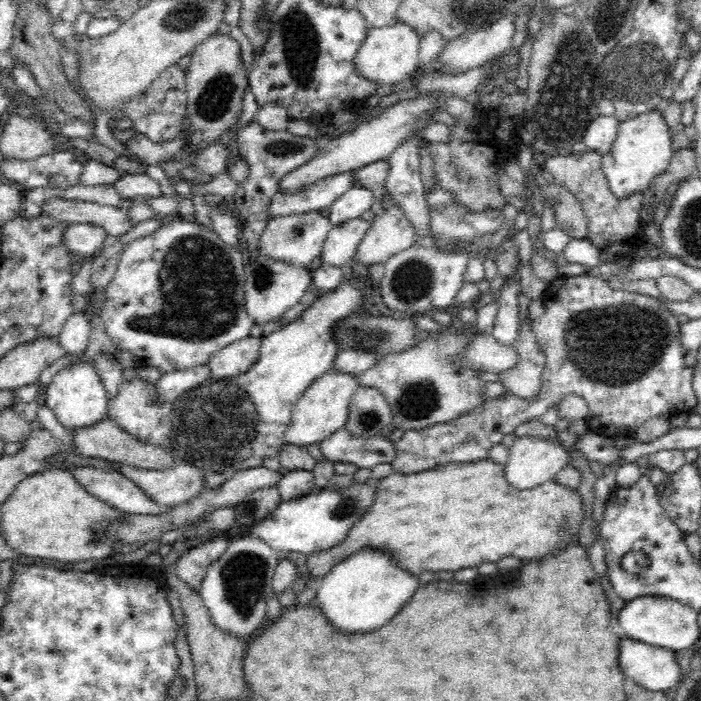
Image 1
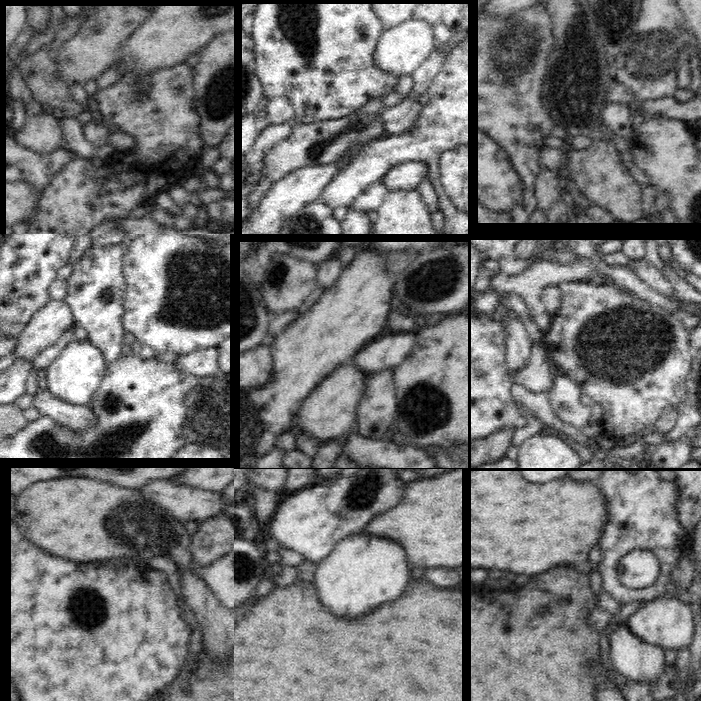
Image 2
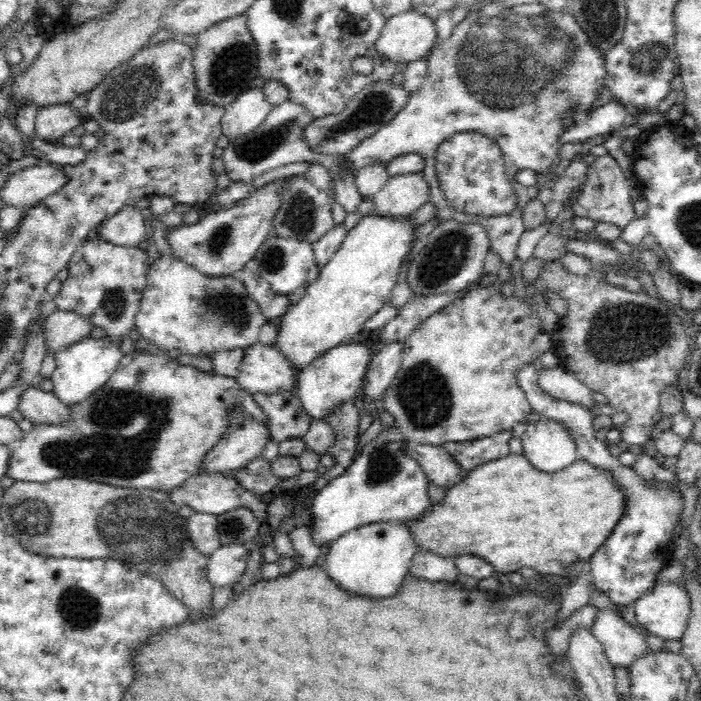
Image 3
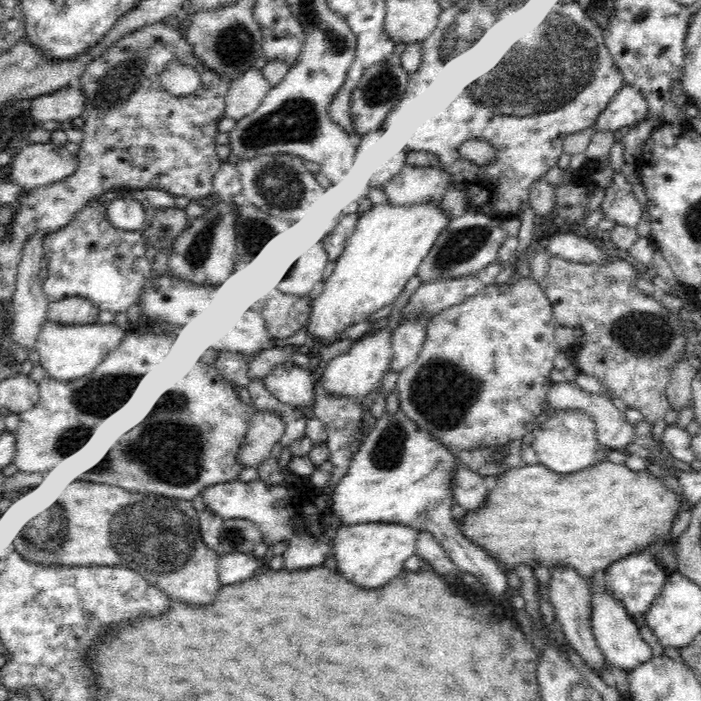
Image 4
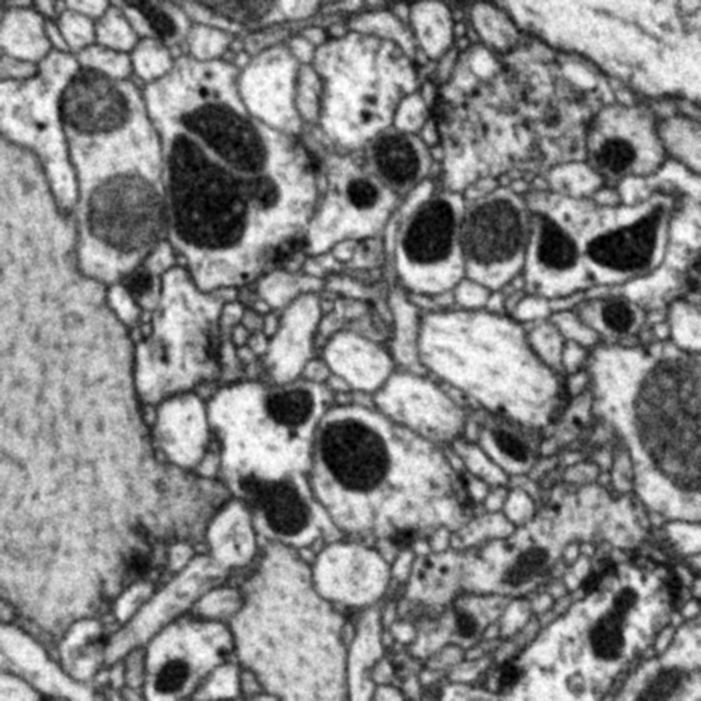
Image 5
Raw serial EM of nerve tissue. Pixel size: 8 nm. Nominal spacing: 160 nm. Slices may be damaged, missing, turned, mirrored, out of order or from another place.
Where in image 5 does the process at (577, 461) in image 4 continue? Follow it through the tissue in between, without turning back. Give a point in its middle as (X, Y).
(342, 572)

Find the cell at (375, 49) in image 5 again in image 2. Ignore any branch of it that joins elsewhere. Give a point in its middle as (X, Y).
(96, 289)

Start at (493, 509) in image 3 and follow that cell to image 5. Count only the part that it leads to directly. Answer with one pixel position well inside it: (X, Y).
(289, 638)

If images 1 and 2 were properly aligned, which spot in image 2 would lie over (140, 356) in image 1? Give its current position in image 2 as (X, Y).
(136, 346)

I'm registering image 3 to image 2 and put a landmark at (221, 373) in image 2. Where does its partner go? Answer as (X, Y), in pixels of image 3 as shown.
(225, 383)

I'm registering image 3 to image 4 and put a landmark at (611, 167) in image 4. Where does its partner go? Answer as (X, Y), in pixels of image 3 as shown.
(607, 163)

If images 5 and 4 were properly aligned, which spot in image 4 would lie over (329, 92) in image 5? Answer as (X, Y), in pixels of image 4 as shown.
(89, 282)

